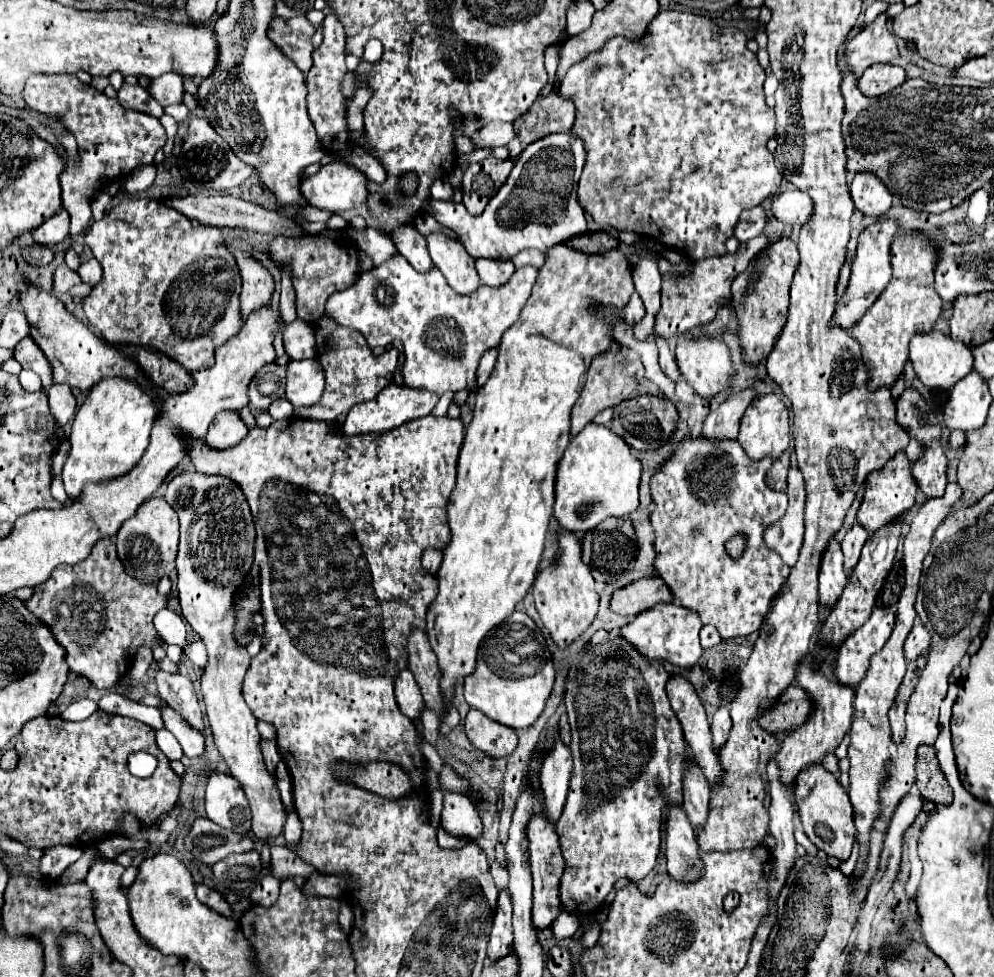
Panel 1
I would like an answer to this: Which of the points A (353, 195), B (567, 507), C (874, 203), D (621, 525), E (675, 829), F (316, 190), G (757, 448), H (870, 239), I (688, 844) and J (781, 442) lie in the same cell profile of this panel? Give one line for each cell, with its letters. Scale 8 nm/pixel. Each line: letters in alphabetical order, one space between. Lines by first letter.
A F
B
C
D
E I
G J
H

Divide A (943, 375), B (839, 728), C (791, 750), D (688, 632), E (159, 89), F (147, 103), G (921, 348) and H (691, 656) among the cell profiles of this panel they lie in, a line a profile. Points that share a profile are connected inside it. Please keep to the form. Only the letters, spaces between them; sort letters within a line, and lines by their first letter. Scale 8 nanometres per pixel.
A G
B C
D H
E
F

